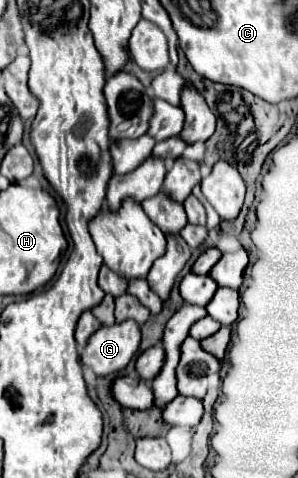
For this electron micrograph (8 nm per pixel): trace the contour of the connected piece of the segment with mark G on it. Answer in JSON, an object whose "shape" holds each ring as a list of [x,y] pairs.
{"shape":[[[135,320],[95,330],[83,350],[81,360],[93,368],[97,376],[107,376],[129,364],[141,342],[141,330]]]}

